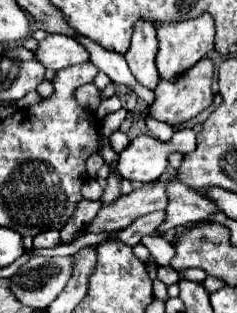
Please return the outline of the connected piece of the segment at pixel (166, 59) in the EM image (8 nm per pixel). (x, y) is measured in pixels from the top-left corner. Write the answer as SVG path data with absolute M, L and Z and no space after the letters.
M202 16L196 20L182 20L172 24L158 24L158 56L156 66L160 72L160 78L168 82L176 82L186 70L190 70L198 60L206 58L208 52L214 50L214 20L212 16Z

